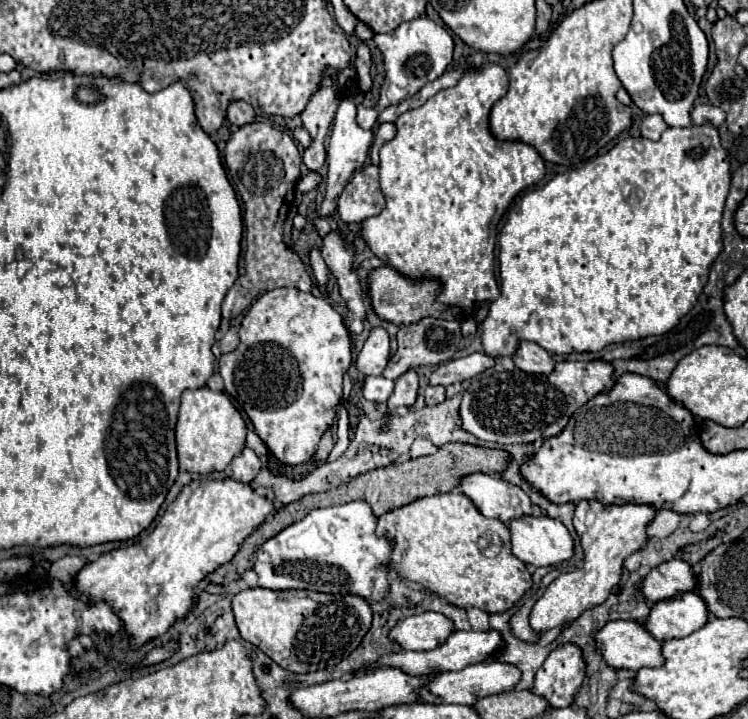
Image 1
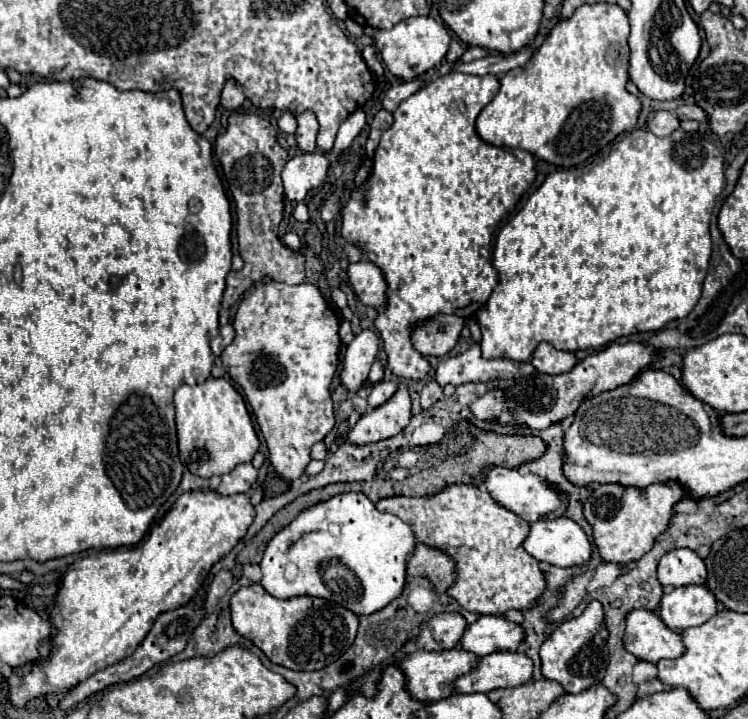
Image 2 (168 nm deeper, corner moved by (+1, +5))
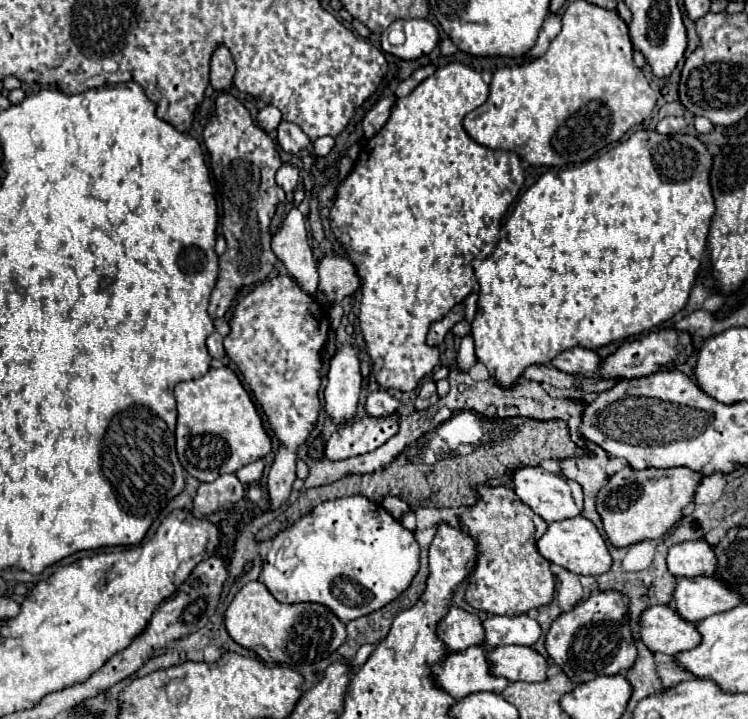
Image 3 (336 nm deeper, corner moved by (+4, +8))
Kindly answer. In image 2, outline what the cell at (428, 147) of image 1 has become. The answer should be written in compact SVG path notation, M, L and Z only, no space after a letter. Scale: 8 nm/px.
M450 72L446 76L440 76L436 80L432 80L426 88L418 90L416 94L412 94L408 100L404 100L398 110L394 112L394 124L382 134L380 138L380 146L374 154L374 166L372 166L372 174L368 178L368 184L364 184L360 190L352 190L348 204L342 210L342 236L352 242L354 246L358 246L362 252L372 256L372 262L384 272L386 282L388 282L388 304L386 308L380 312L380 316L376 318L376 330L384 340L384 350L388 354L388 368L392 370L392 374L396 374L398 378L414 378L414 380L422 380L428 370L430 364L426 362L424 356L420 356L412 344L410 344L410 330L412 324L424 320L424 318L432 318L438 312L444 314L458 314L462 318L470 318L474 316L490 298L492 290L498 284L498 272L494 270L490 258L492 258L492 236L494 230L498 226L498 222L506 216L508 210L512 210L516 206L516 202L520 200L520 196L528 190L528 186L532 184L532 180L536 178L536 164L534 164L534 156L528 150L520 150L520 148L504 148L504 146L492 146L488 142L484 142L474 128L474 122L480 114L480 110L498 94L500 90L500 80L494 74L488 76L472 76L472 74L460 74L460 72Z

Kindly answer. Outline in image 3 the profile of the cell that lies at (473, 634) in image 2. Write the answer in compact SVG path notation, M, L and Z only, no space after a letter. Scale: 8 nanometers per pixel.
M491 615L483 621L485 627L485 643L483 647L497 647L497 645L535 645L541 637L541 627L529 615Z

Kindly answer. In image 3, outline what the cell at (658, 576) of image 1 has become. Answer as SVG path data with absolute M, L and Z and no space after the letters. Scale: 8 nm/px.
M705 539L677 543L669 549L667 567L675 577L697 577L697 575L715 575L717 557L711 543Z

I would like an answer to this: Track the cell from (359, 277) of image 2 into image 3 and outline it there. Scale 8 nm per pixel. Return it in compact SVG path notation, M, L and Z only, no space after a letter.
M337 255L323 257L317 263L317 271L319 271L319 291L327 297L329 303L353 295L361 285L353 263Z

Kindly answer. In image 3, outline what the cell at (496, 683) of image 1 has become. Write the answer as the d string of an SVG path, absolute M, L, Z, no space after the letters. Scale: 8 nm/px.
M505 645L493 647L489 651L491 673L507 677L509 681L545 681L547 679L547 659L539 655L533 647L525 645Z

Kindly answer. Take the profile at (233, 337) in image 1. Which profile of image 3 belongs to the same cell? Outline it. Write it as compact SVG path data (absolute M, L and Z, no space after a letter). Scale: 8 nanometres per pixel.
M211 333L209 339L207 339L207 347L209 347L209 353L215 357L215 359L223 359L225 357L225 349L223 349L223 335L221 333Z

